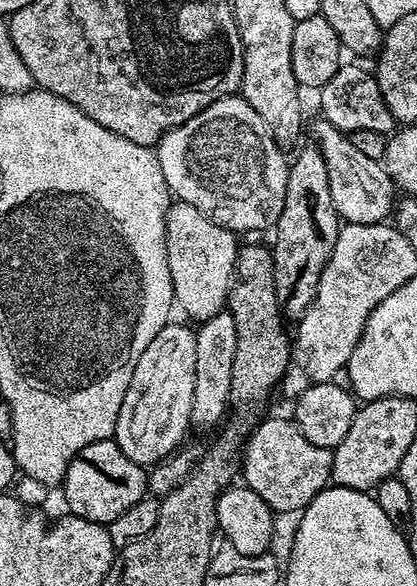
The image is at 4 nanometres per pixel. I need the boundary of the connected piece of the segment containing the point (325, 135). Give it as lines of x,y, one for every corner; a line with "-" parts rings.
317,119
312,125
315,144
326,159
326,175
330,175
330,195
334,199
336,214
341,222
349,225
379,225
393,216
398,190
392,184
392,176
381,162
362,155
358,147
328,121

